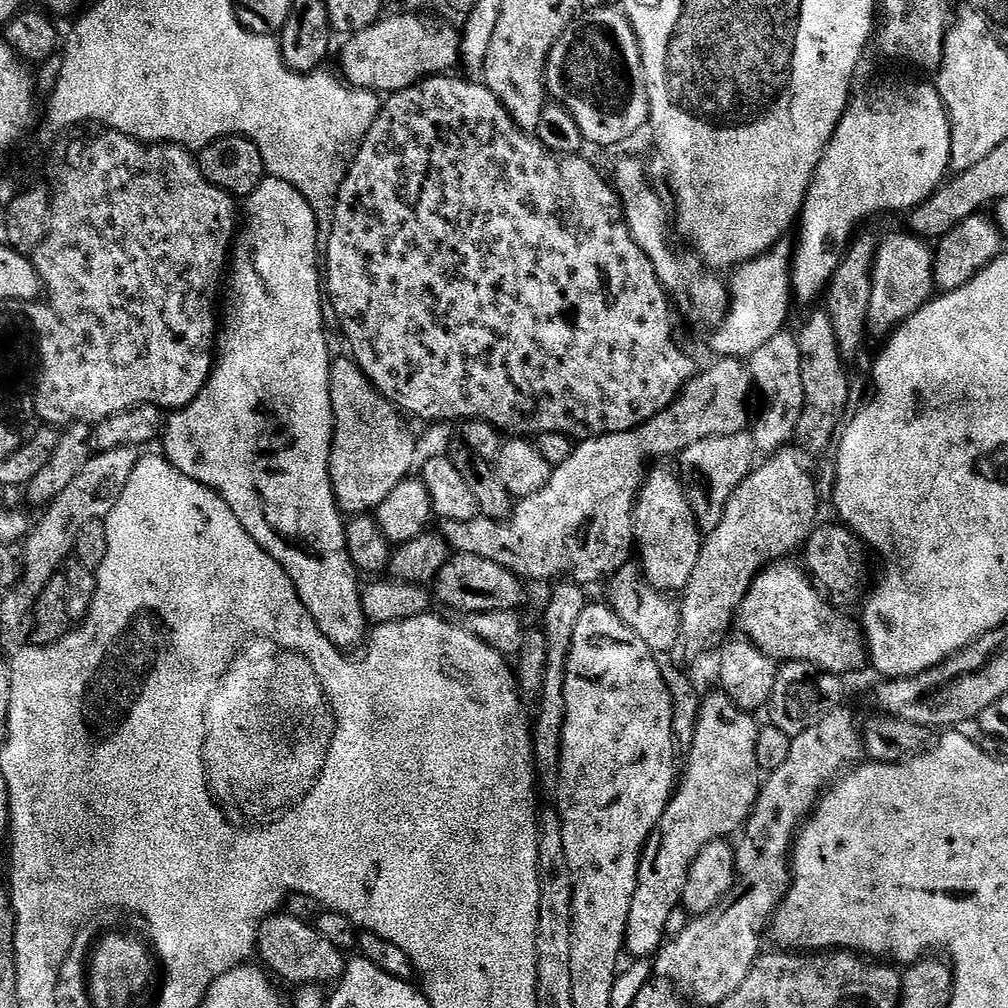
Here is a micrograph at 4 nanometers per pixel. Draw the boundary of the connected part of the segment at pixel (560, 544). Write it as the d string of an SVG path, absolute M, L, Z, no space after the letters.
M721 357L720 359L717 359L716 364L712 365L706 372L701 371L700 373L697 373L696 376L691 378L689 380L683 391L679 396L676 397L676 400L670 404L666 408L666 410L660 411L658 414L654 416L654 418L648 420L646 423L639 426L637 429L632 429L630 431L624 431L624 432L611 432L604 436L595 436L595 437L587 437L586 439L583 439L580 443L577 443L575 447L573 447L573 450L570 455L566 458L566 462L562 462L561 464L555 465L552 470L552 477L549 480L549 484L542 488L542 490L539 490L536 494L530 494L529 496L523 497L515 505L515 508L513 509L512 515L509 519L506 520L495 520L494 518L490 518L489 516L475 516L474 518L470 518L466 522L458 522L457 520L440 520L438 526L438 532L439 535L443 536L444 541L448 543L449 549L453 553L459 554L461 556L473 556L474 558L486 558L486 562L495 562L496 565L502 566L506 570L510 570L510 574L514 574L517 576L521 581L529 582L528 580L552 580L551 582L559 581L561 578L571 578L575 583L581 585L581 586L589 586L588 584L592 584L595 582L595 580L603 581L605 578L611 577L612 573L619 570L619 568L622 567L623 564L629 563L633 559L634 556L634 545L636 544L636 498L640 495L640 485L644 483L644 478L646 475L646 467L644 468L644 463L647 462L648 456L672 456L675 457L677 454L683 452L685 449L689 448L690 445L693 445L694 442L700 442L703 438L708 437L714 437L714 436L725 436L726 434L736 434L738 432L745 431L745 428L749 425L750 422L750 416L748 420L748 398L750 394L752 395L754 390L754 381L752 378L752 372L749 370L747 363L740 359L739 357Z

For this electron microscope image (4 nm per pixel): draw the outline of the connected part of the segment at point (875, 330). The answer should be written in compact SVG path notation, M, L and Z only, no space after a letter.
M907 230L880 236L876 245L876 257L872 267L872 289L870 290L870 314L868 330L874 337L896 331L905 320L910 319L919 308L923 308L934 296L934 248L927 240L912 235Z

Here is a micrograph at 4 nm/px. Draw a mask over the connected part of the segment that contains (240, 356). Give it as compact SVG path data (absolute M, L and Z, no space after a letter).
M265 175L264 181L260 183L258 190L254 190L254 194L247 196L245 204L248 205L245 208L243 205L242 208L242 227L234 240L234 255L230 260L230 275L226 280L228 301L225 304L223 301L222 304L222 327L219 329L218 343L214 349L212 375L208 377L206 386L194 402L173 411L167 417L162 433L162 452L168 463L173 464L179 472L200 484L205 484L228 503L230 510L234 510L238 522L242 522L246 534L250 534L250 538L254 538L254 542L258 542L258 546L262 546L262 550L266 550L266 554L270 554L270 558L274 558L274 562L278 562L278 566L286 570L286 574L298 590L298 598L302 598L302 606L310 610L310 618L314 618L318 630L322 630L322 634L326 634L326 638L330 638L334 646L356 650L365 643L370 625L364 616L360 601L362 580L346 546L346 520L336 505L336 495L330 478L332 424L336 421L330 398L330 370L334 356L333 353L328 353L328 336L324 333L324 308L320 305L322 268L321 265L320 268L316 265L316 247L321 247L322 241L316 229L316 215L314 210L310 210L310 202L306 202L306 198L302 198L302 194L294 190L290 182L282 182L282 178L269 175Z

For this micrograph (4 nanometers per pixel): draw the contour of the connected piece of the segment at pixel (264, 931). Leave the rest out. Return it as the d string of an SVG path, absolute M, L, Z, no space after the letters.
M287 912L268 916L259 928L257 955L260 961L277 979L282 978L295 986L320 986L337 983L344 975L347 959L345 953L331 945L317 933L312 924L306 924Z

